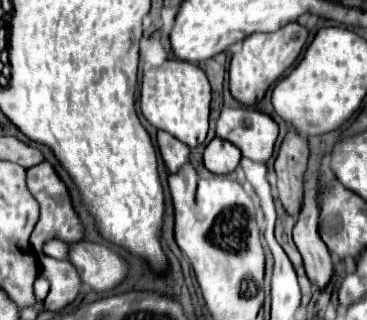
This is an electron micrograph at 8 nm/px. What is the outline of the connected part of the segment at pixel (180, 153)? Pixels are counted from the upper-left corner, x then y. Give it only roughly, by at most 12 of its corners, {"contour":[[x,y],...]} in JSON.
{"contour":[[158,132],[158,148],[170,172],[188,162],[188,146]]}

